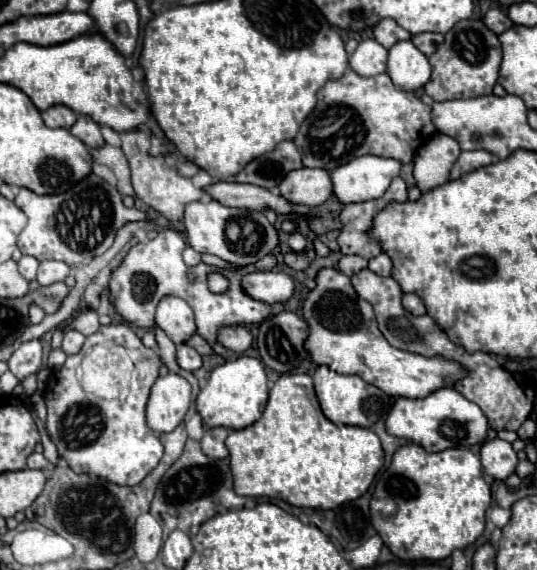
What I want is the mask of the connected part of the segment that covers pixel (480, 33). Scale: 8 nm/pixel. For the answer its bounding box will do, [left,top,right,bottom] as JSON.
[424,20,502,102]

